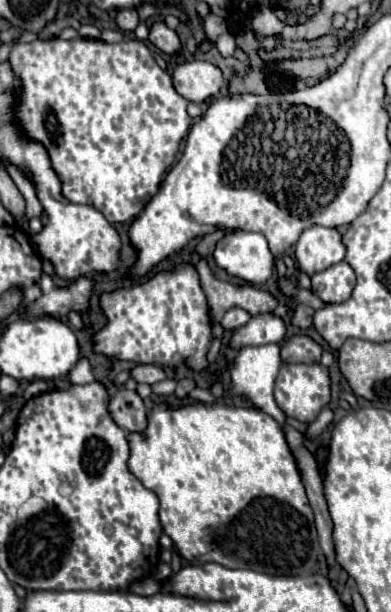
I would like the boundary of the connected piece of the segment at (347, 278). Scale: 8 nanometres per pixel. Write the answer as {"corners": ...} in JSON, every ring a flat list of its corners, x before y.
{"corners":[[341,261,311,277,313,293,325,303,343,303,351,297,355,287,355,271,349,263]]}

